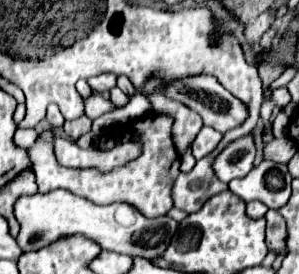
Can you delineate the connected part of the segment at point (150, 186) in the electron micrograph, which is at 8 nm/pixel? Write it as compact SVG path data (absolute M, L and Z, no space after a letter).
M146 114L144 118L134 120L128 130L140 134L140 142L144 146L142 156L132 160L130 164L112 170L108 174L100 174L96 170L76 170L76 168L64 168L56 162L56 156L52 152L52 132L44 132L38 136L36 144L30 148L30 160L32 160L32 170L36 174L36 184L40 192L50 192L56 188L70 190L94 204L114 204L114 202L130 202L142 214L148 218L164 216L170 208L170 186L174 184L174 178L180 174L180 156L174 148L172 134L170 134L172 120L162 116L162 114Z

